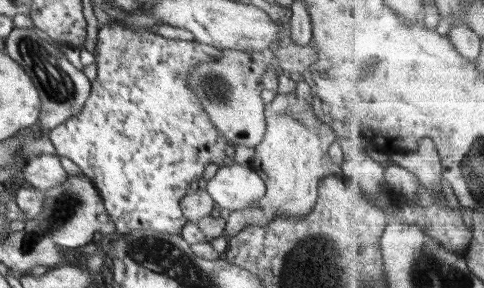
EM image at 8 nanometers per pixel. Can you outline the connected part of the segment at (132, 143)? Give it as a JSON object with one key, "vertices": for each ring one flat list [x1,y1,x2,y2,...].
{"vertices":[[113,23,99,27,96,44,96,64,97,77,93,80,92,89,88,96,87,103,81,113,72,116,67,122,59,124,49,132,49,138,55,146,58,156,69,158,81,168,84,176,92,180,95,188,98,188,99,194,103,199,106,211,110,219,117,227,118,234,129,234,134,230,153,230,161,234,181,234,182,228,188,221,182,213,180,200,188,193,189,184,197,182,203,176,203,171,207,164,217,164,225,166,229,163,227,157,227,148,235,146,230,140,227,140,209,120,209,114,205,112,204,104,190,87,190,72,198,67,200,62,207,62,220,56,219,50,210,47,200,47,199,43,194,41,184,41,179,39,168,39,158,35,154,30,140,29,139,31,131,30,121,23]]}

